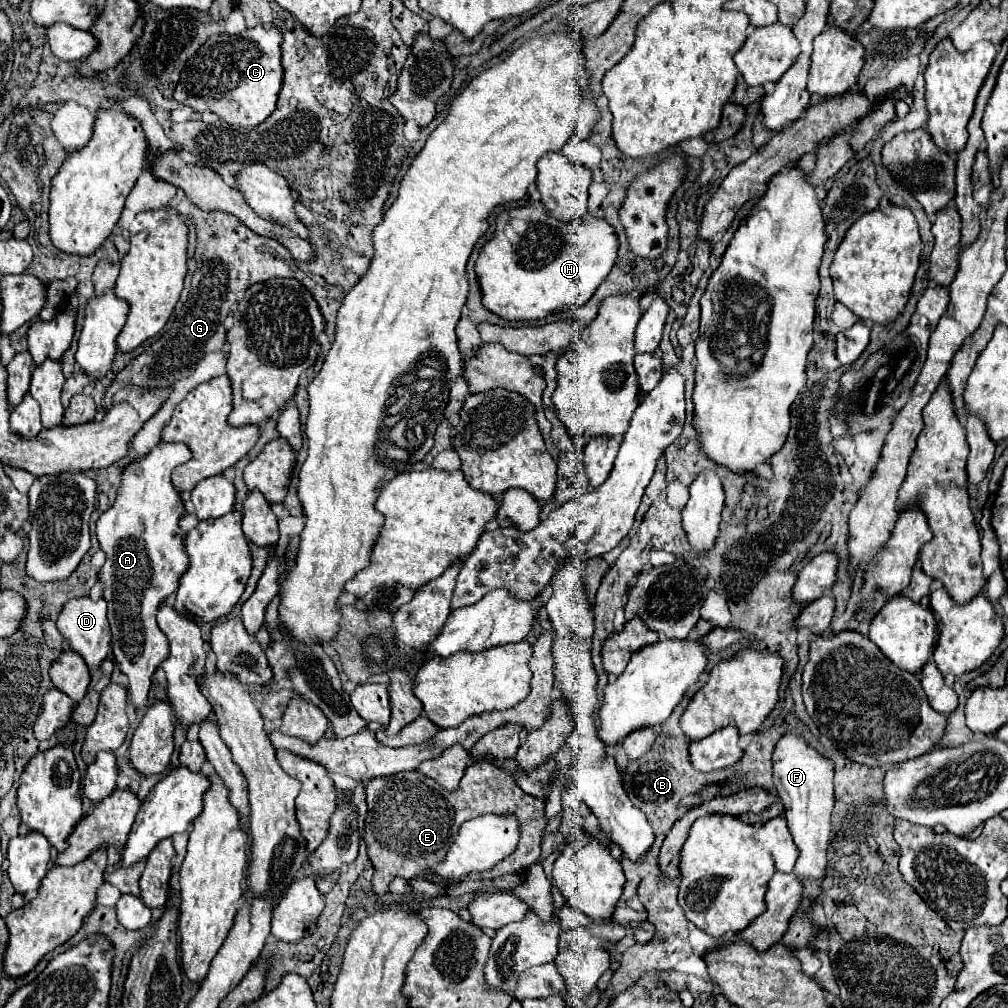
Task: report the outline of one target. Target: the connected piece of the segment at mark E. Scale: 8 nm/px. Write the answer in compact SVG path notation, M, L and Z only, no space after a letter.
M475 761L467 767L457 791L447 791L439 787L433 779L419 771L403 771L389 777L377 777L367 781L367 821L365 821L365 843L367 853L373 863L373 889L383 895L395 877L413 879L415 875L437 865L449 851L453 839L459 833L463 821L477 815L495 813L515 813L521 821L521 841L513 855L497 863L485 873L469 875L467 879L495 879L505 873L525 873L541 855L541 835L547 825L545 801L527 795L505 769L495 767L489 761Z

